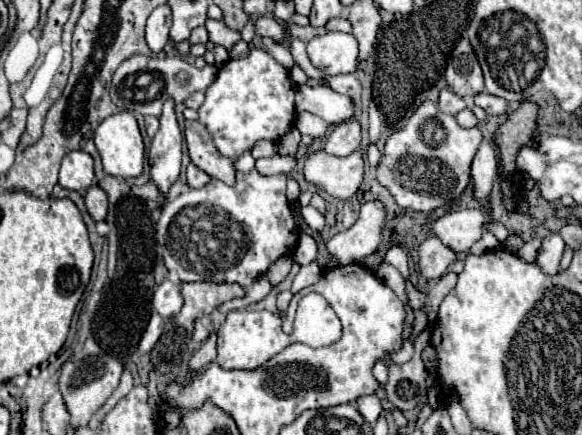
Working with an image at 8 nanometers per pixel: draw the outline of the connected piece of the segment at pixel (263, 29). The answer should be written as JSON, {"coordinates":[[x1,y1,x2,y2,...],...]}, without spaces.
{"coordinates":[[261,16,255,20,255,34,257,36,269,36,277,42,285,40,285,28,281,22,277,22,273,16]]}

